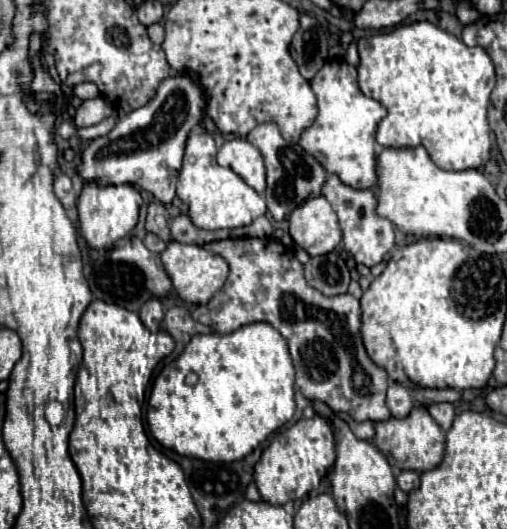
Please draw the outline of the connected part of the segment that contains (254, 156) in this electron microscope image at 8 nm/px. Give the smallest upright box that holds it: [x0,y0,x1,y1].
[218,139,266,195]

